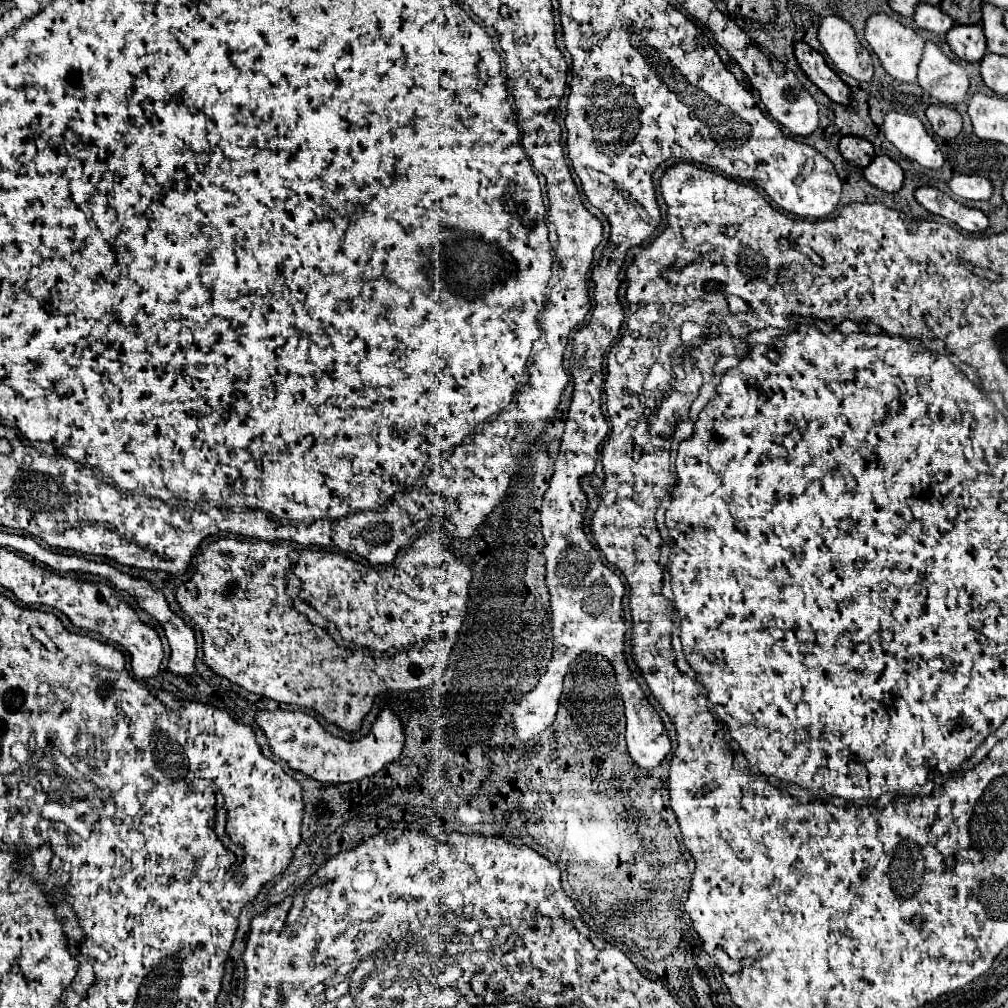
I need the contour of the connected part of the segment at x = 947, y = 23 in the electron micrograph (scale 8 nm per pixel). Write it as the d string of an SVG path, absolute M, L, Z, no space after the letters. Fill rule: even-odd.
M923 1L917 5L913 21L919 29L925 29L937 35L945 35L953 27L953 19L949 15L945 15L939 7L923 3Z

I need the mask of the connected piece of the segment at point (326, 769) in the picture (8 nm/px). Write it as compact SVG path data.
M385 707L377 717L371 731L359 741L343 741L329 735L313 715L301 711L259 711L255 717L263 729L273 755L287 761L293 771L299 771L321 783L351 783L361 781L401 755L405 735L399 717Z

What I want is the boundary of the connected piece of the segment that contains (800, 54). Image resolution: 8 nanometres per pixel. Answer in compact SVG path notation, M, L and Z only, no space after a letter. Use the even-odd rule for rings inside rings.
M795 41L793 43L795 49L795 59L799 63L799 67L803 69L803 73L833 101L841 101L841 103L849 103L849 95L847 93L837 93L837 91L845 91L849 89L833 69L827 67L825 59L821 53L817 53L815 49L811 49L805 41Z

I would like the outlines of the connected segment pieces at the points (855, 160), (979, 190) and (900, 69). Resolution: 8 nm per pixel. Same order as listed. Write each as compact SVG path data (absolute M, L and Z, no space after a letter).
M845 135L841 141L839 141L839 151L843 155L843 159L855 167L867 167L873 157L875 157L875 149L873 145L863 139L863 137L857 137L857 135Z
M953 175L949 179L949 189L955 195L971 201L987 201L993 191L991 181L979 175Z
M875 13L867 17L865 23L865 41L873 49L873 53L879 57L883 69L897 81L907 81L913 83L917 79L917 65L921 61L921 51L925 45L925 39L917 35L911 27L901 25L897 19L885 15L885 13Z

